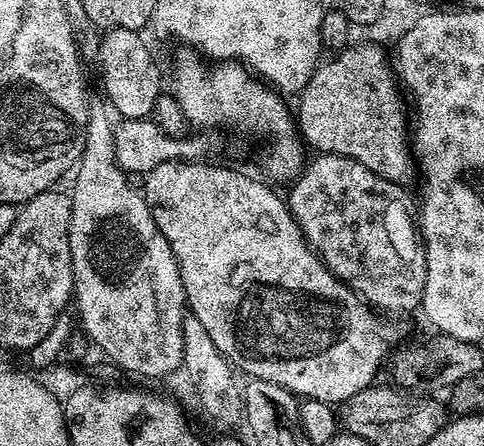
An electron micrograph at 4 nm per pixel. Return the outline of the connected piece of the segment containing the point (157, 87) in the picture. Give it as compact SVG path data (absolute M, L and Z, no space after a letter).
M119 27L109 28L102 36L100 57L96 64L99 70L102 69L102 91L116 105L123 119L145 119L153 116L156 101L164 91L162 71L142 37L137 31Z

